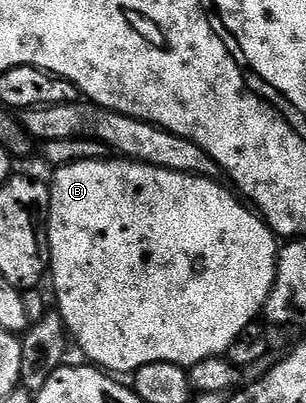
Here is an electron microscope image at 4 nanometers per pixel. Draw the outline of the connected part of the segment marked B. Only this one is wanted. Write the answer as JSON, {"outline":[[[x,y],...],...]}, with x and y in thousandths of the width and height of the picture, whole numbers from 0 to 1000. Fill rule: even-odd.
{"outline":[[[418,395],[261,400],[176,417],[170,429],[154,531],[154,667],[167,697],[173,687],[173,717],[186,725],[183,774],[196,779],[222,834],[242,849],[252,844],[255,861],[278,873],[281,898],[369,931],[431,931],[480,901],[559,901],[614,911],[680,886],[745,878],[768,831],[781,831],[794,811],[830,804],[856,784],[902,700],[912,598],[863,546],[810,506],[778,496],[745,467],[735,471],[719,447],[644,439],[631,429],[546,424]]]}

